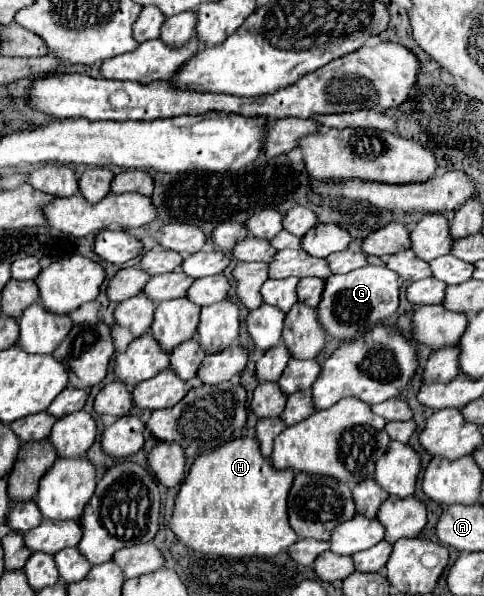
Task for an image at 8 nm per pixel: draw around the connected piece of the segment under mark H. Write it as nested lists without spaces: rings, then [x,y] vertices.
[[[237,438],[195,460],[185,482],[181,484],[169,522],[179,542],[195,552],[215,554],[223,558],[243,558],[277,556],[297,540],[287,516],[287,494],[293,484],[295,472],[277,472],[259,450],[261,448],[257,438]]]

